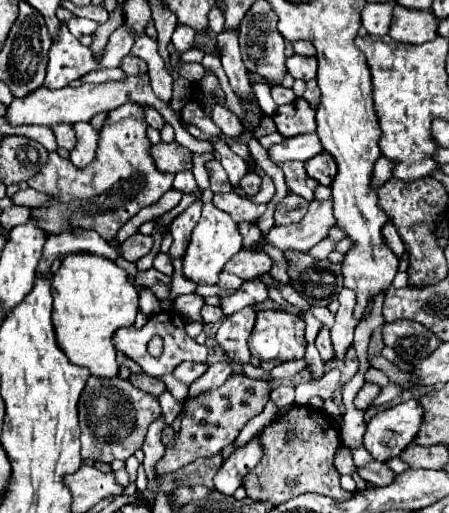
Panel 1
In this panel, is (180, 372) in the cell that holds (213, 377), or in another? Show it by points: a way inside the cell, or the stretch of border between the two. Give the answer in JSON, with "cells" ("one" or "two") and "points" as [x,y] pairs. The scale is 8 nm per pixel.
{"cells":"two","points":[[189,386],[193,381],[201,377],[208,367]]}

